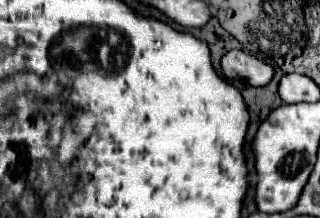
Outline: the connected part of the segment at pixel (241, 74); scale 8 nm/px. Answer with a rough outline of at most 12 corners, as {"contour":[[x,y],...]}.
{"contour":[[241,50],[221,56],[225,80],[265,86],[273,68]]}

